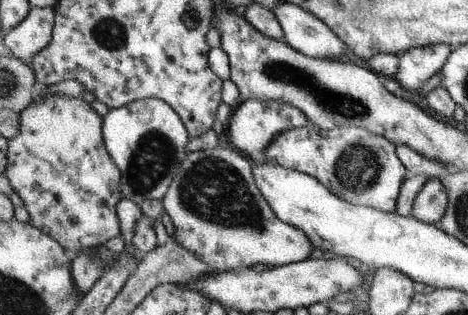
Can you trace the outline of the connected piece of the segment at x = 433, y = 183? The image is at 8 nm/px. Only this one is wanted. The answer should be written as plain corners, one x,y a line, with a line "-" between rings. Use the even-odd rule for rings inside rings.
428,178
424,188
417,194
412,216
420,222
440,226
448,210
448,194
438,178

